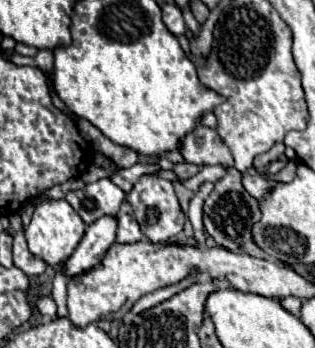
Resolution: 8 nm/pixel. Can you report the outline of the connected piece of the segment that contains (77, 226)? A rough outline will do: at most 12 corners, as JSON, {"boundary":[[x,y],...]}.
{"boundary":[[43,200],[25,228],[29,250],[53,268],[85,222],[65,200]]}

